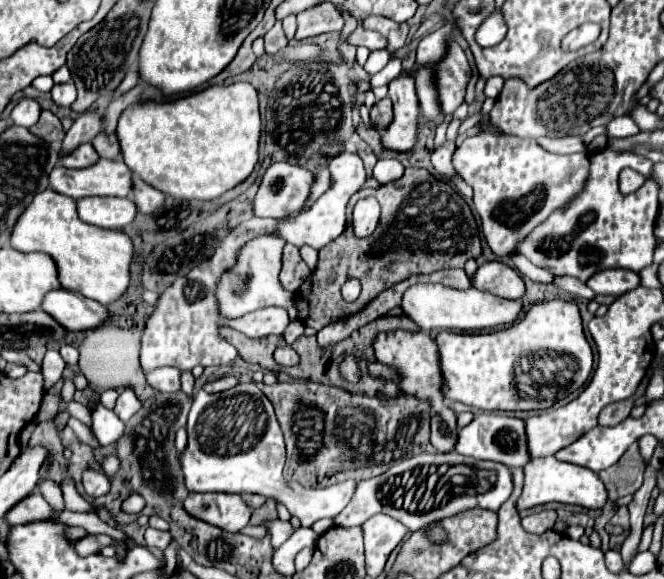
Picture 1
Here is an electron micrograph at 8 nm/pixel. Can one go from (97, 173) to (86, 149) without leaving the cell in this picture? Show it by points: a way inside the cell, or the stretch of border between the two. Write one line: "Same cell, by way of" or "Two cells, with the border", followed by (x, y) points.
Two cells, with the border (59, 165), (71, 169), (87, 168), (89, 165), (95, 164), (100, 158)

